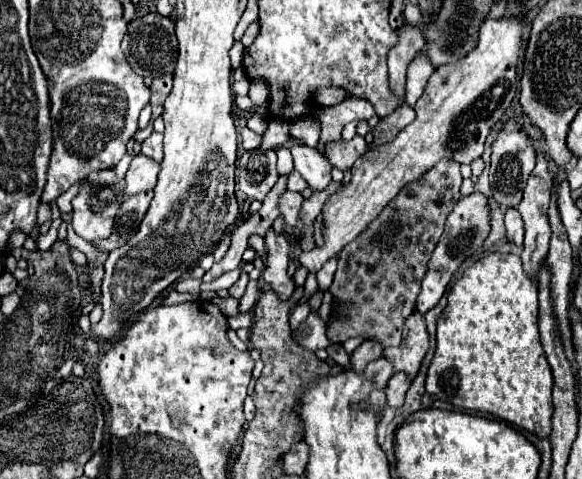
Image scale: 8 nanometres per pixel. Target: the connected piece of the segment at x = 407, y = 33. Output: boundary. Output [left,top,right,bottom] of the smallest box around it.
[388,24,426,102]

